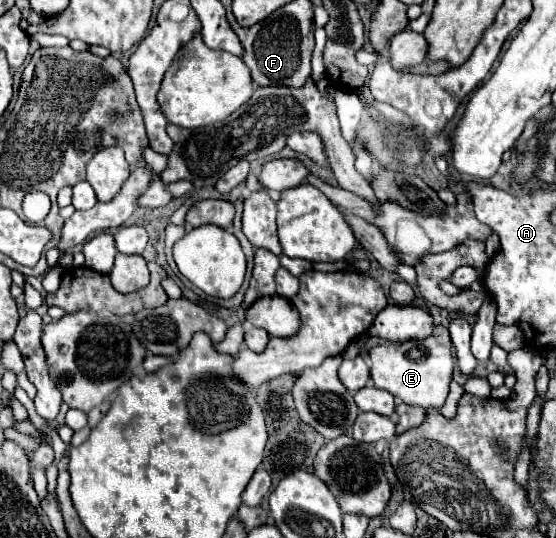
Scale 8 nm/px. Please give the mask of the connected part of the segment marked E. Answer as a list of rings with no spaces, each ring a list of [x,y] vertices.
[[[437,325],[431,337],[423,341],[377,345],[369,351],[369,359],[371,359],[371,379],[377,389],[389,391],[399,401],[409,405],[419,405],[423,409],[443,407],[449,393],[453,367],[455,367],[451,355],[451,337],[445,327]]]

